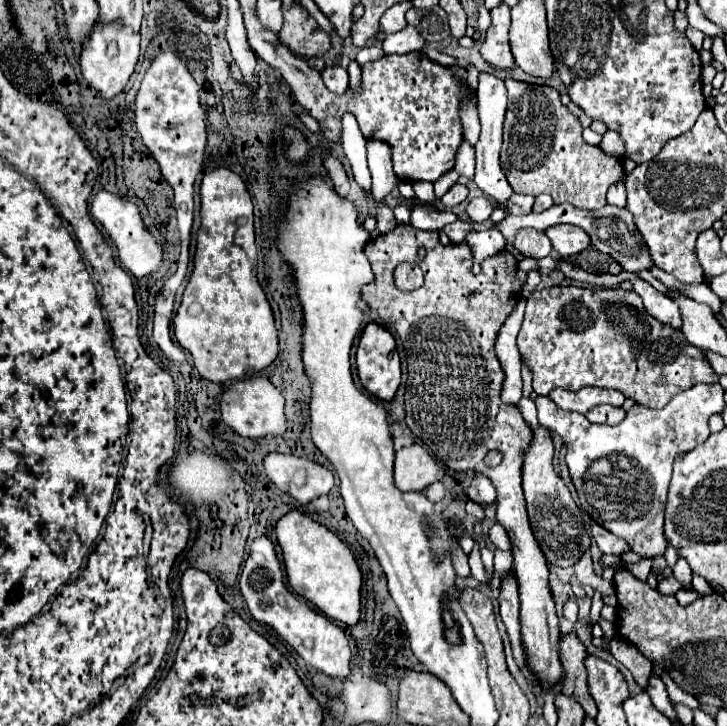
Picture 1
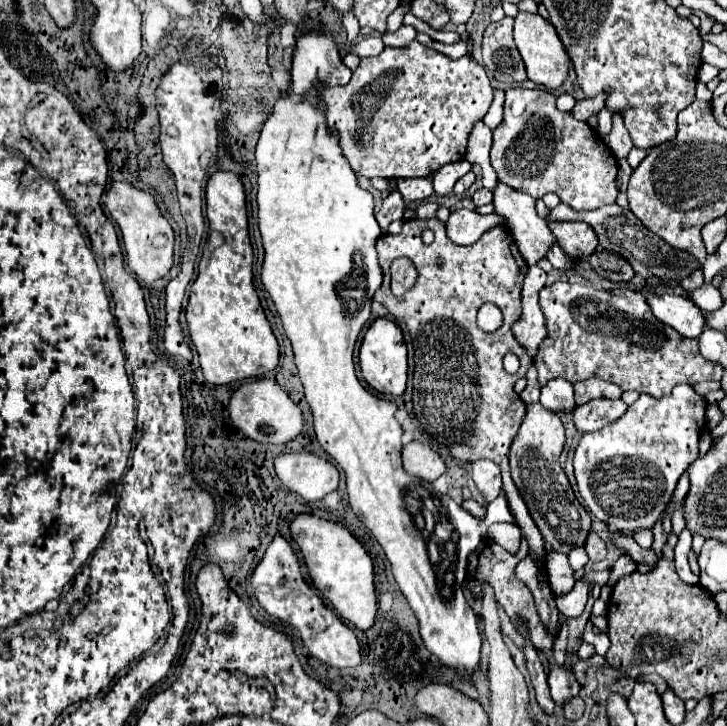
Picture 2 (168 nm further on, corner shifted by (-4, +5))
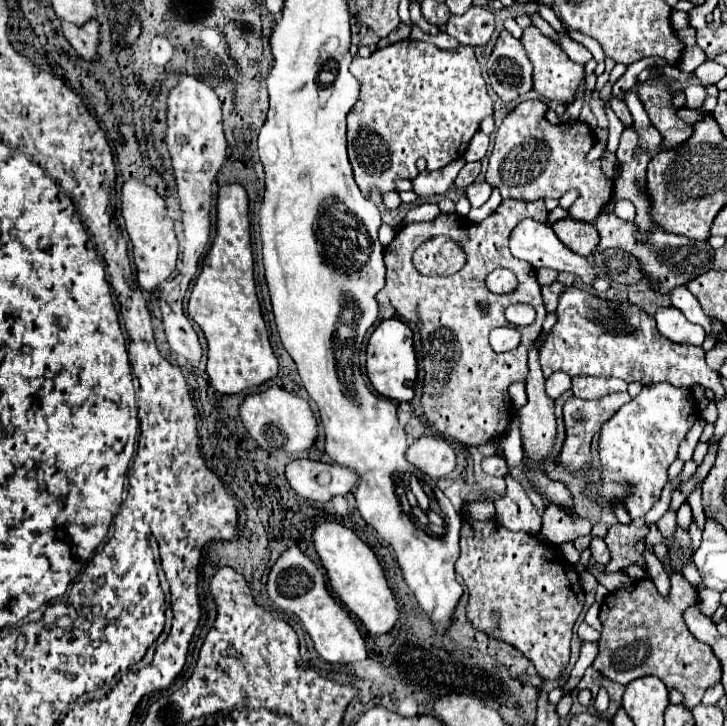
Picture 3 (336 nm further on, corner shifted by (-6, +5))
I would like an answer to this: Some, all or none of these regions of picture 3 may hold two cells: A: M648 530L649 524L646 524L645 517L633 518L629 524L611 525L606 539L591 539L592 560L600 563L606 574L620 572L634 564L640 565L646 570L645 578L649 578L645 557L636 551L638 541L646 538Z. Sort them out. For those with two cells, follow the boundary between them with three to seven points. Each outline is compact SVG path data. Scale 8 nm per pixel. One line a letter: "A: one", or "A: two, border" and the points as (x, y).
A: two, border (606, 539), (610, 559), (605, 567)

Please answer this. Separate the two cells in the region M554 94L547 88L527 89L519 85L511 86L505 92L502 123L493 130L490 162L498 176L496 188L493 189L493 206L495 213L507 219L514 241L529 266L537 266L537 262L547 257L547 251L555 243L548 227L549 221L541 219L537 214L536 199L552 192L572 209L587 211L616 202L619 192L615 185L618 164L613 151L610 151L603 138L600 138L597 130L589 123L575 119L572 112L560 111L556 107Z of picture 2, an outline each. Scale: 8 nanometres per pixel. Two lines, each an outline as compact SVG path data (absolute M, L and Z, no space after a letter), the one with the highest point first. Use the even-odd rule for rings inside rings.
M519 85L506 89L503 120L493 130L490 155L490 162L497 173L498 181L517 191L529 193L534 200L547 193L555 193L562 203L576 211L594 210L601 205L616 202L619 192L615 185L618 164L613 151L610 151L603 138L600 138L597 130L589 123L575 119L572 112L560 111L556 107L554 94L547 88L527 89Z
M497 181L496 188L493 189L493 206L495 213L498 213L511 226L511 234L518 245L520 253L523 255L529 266L537 266L540 259L547 257L547 251L550 249L555 239L548 227L549 221L541 219L535 208L535 200L529 193L512 189L509 185Z

